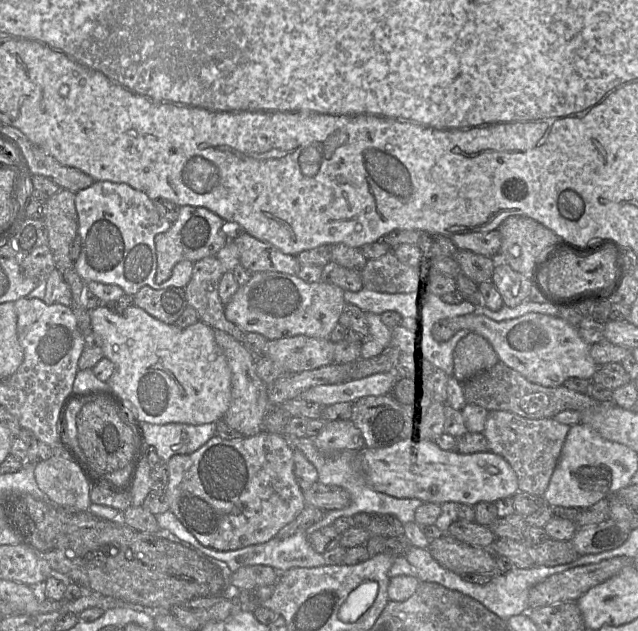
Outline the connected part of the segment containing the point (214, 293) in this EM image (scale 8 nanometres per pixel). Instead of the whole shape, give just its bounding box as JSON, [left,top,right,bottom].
[185,256,245,342]

